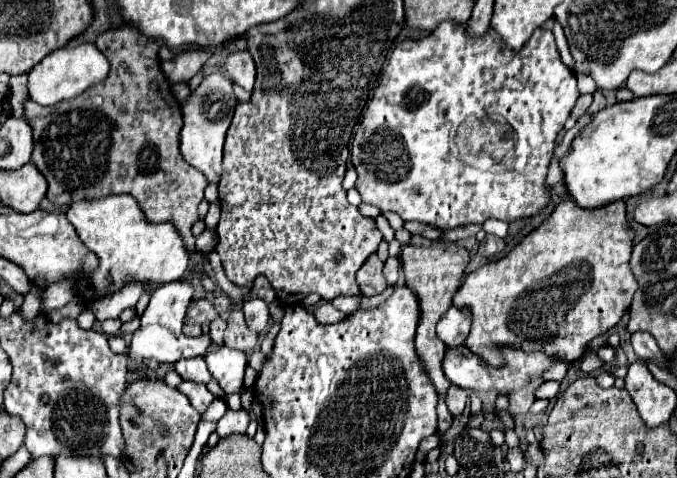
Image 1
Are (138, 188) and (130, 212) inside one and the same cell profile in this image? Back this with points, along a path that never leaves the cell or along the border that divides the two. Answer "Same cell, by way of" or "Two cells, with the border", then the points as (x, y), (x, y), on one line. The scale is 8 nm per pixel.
Two cells, with the border (93, 201), (94, 199), (103, 199), (108, 195), (128, 194), (136, 200), (136, 203), (138, 203), (150, 223), (169, 223)

